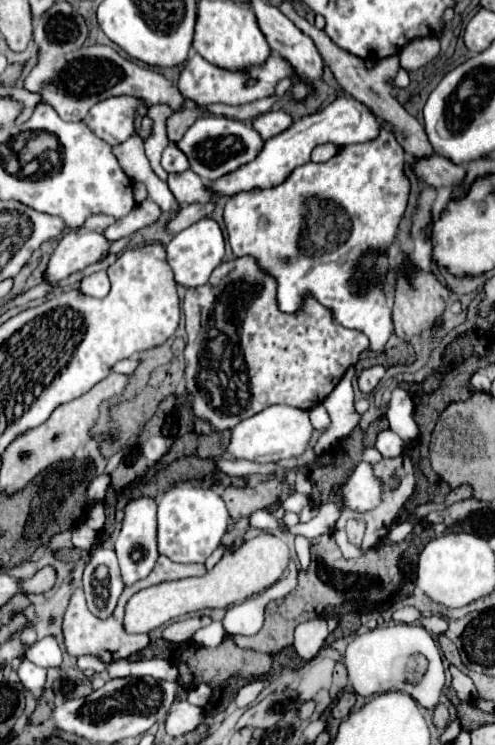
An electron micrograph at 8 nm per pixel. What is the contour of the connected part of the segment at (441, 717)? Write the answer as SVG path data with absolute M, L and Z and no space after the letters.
M437 705L433 713L433 725L443 729L447 723L449 723L449 709L445 705Z

